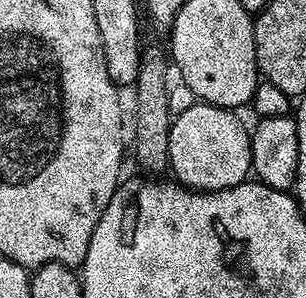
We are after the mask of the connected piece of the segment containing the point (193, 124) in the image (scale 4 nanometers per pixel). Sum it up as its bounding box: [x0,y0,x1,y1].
[168,103,252,193]

